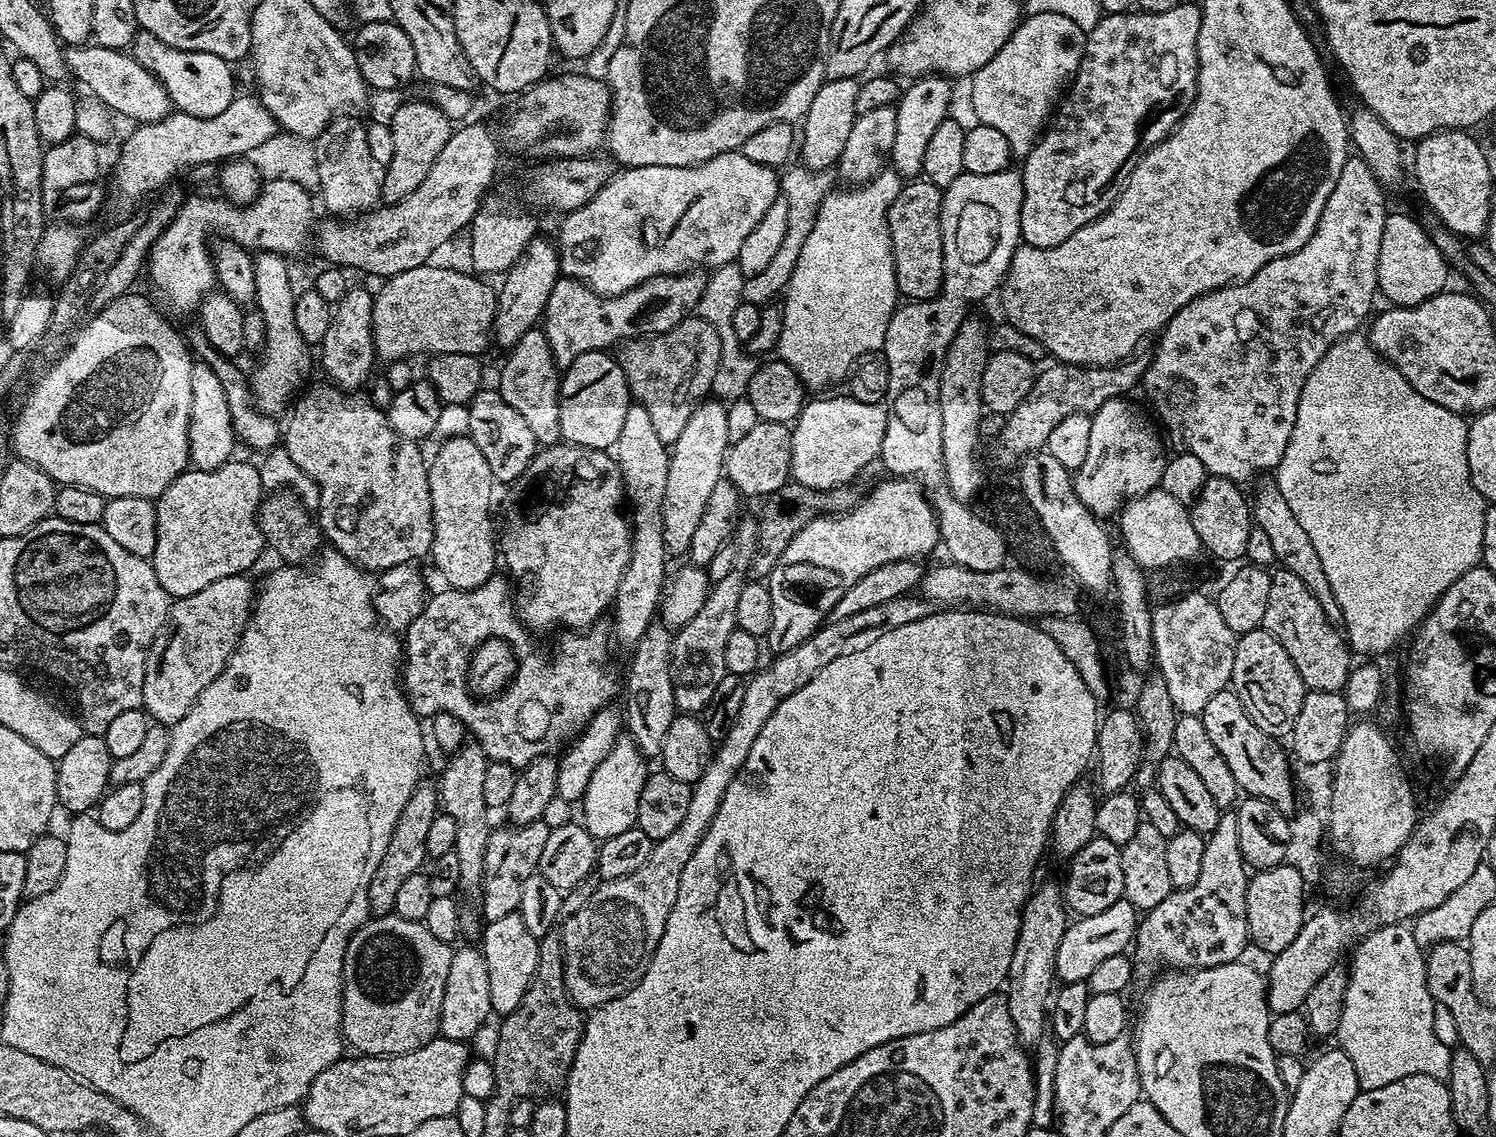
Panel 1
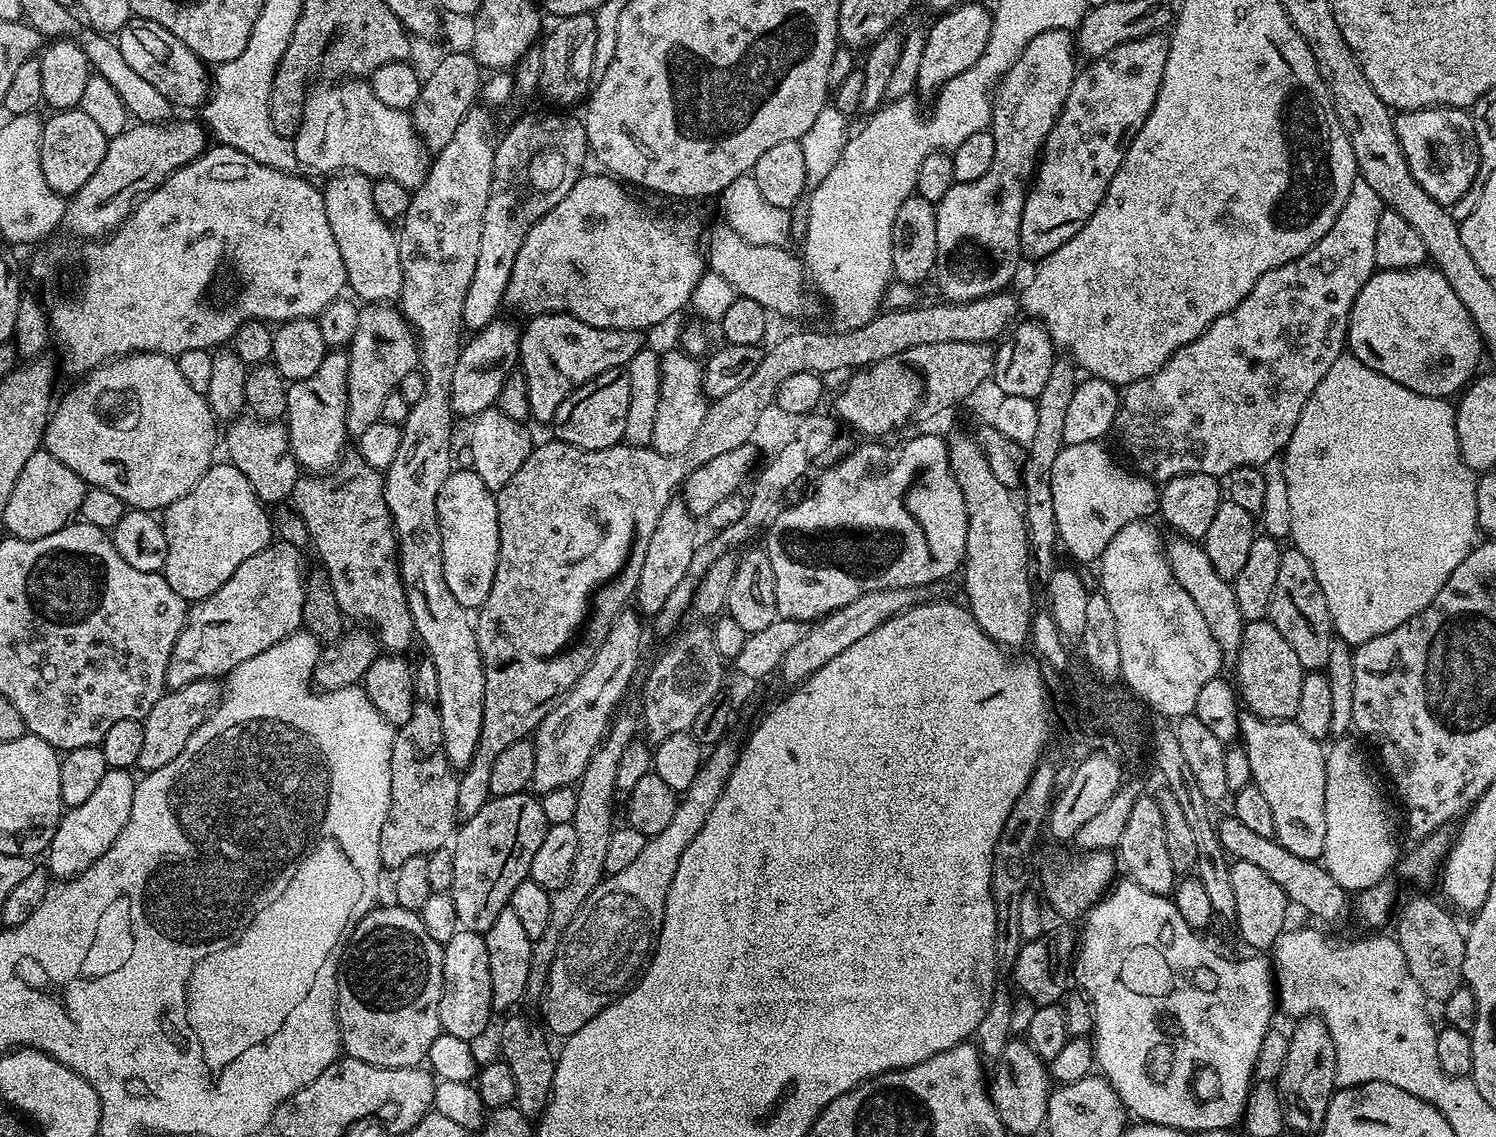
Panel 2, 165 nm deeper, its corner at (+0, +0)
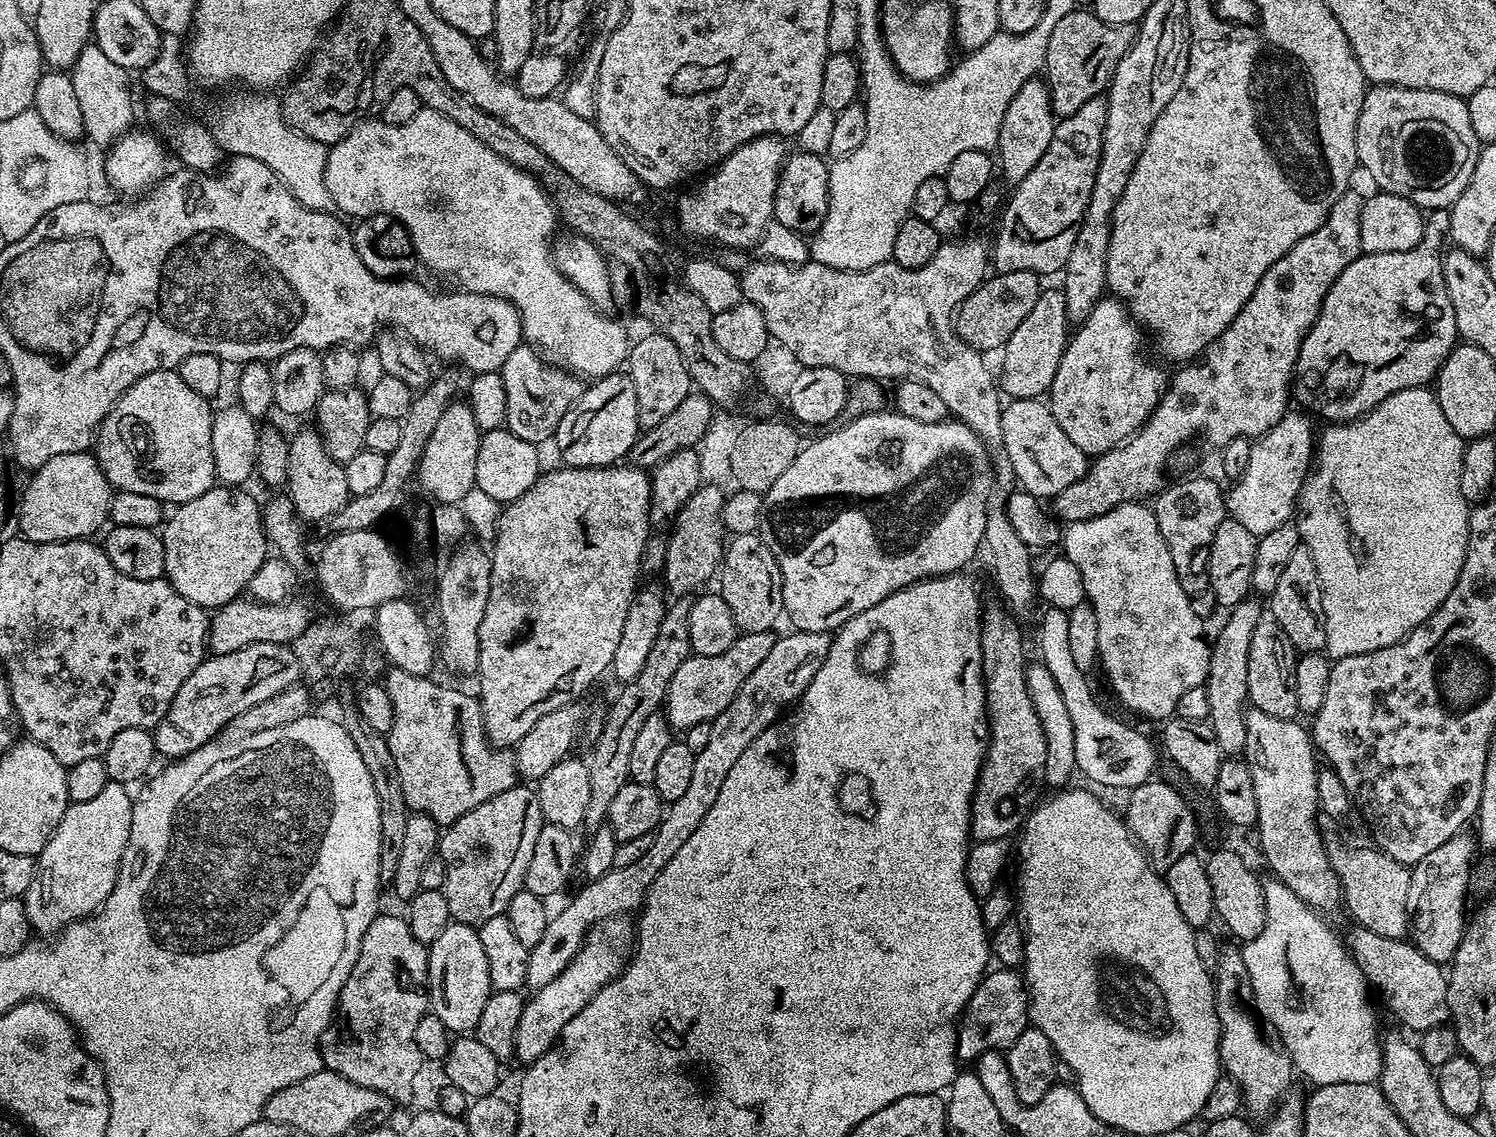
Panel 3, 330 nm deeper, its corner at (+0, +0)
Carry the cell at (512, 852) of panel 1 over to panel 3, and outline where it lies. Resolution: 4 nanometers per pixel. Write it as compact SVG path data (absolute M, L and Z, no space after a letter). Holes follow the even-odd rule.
M517 786L497 796L491 796L482 806L474 806L462 818L447 825L441 831L438 855L444 860L444 887L446 906L450 906L452 920L458 924L479 926L490 922L490 918L505 915L510 906L510 898L524 887L526 866L530 854L534 854L534 841L538 830L546 823L535 791L531 787Z

